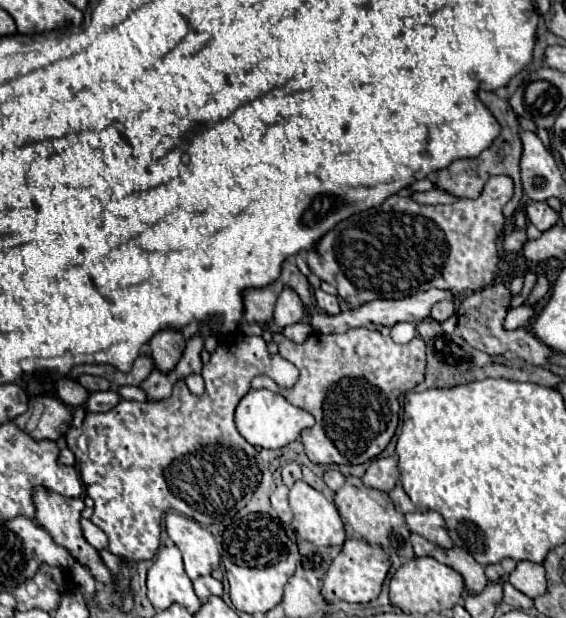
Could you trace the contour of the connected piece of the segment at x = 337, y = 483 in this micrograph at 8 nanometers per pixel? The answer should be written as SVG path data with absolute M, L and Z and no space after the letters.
M327 469L327 471L325 471L325 475L323 475L323 481L325 481L325 483L327 483L327 487L335 493L335 491L343 485L345 477L343 477L337 469Z

